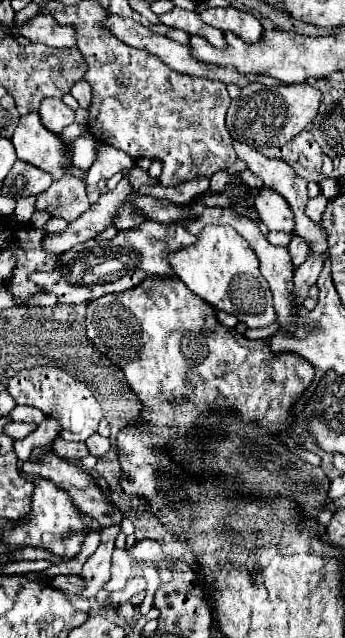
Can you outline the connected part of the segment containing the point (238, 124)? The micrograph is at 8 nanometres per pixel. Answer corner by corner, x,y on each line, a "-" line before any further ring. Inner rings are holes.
253,82
241,90
241,96
231,102
227,110
227,130
235,140
247,142
255,150
265,146
283,146
301,134
319,114
323,94
309,84
279,84
267,88

